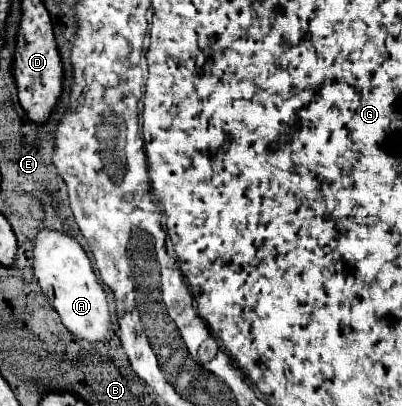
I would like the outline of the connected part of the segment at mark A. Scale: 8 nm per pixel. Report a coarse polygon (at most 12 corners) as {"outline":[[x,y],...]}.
{"outline":[[40,231],[32,269],[64,327],[90,343],[110,329],[86,251]]}

